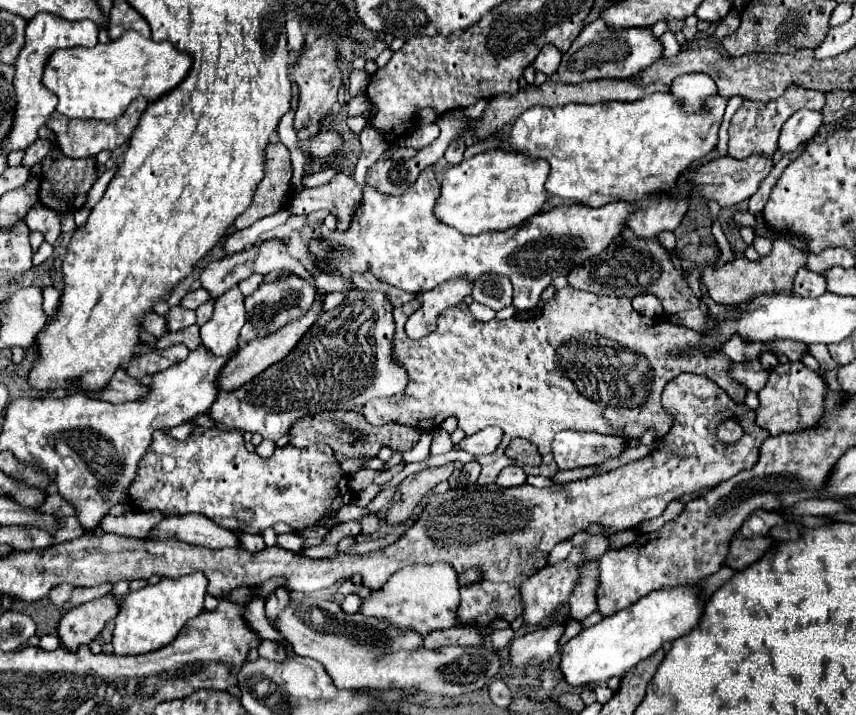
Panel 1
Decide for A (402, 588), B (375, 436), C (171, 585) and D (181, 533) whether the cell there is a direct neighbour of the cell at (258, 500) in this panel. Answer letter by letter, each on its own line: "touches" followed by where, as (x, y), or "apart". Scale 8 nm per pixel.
A: apart
B: touches (303, 448)
C: apart
D: touches (207, 518)

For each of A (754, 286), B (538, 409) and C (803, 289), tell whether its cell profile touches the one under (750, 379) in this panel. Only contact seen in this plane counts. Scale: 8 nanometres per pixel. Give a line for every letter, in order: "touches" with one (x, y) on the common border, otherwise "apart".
A: apart
B: touches (735, 379)
C: apart

